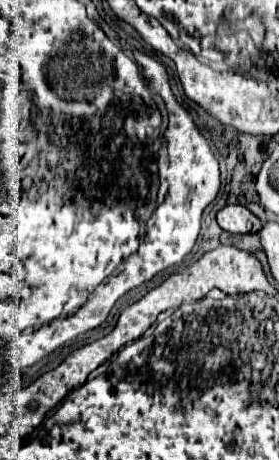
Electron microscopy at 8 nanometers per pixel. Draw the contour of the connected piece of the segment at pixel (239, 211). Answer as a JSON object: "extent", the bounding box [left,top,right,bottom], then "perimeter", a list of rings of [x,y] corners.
{"extent":[218,206,262,234],"perimeter":[[[224,206],[218,212],[218,224],[222,230],[232,234],[246,234],[246,232],[260,232],[262,222],[244,206]]]}

